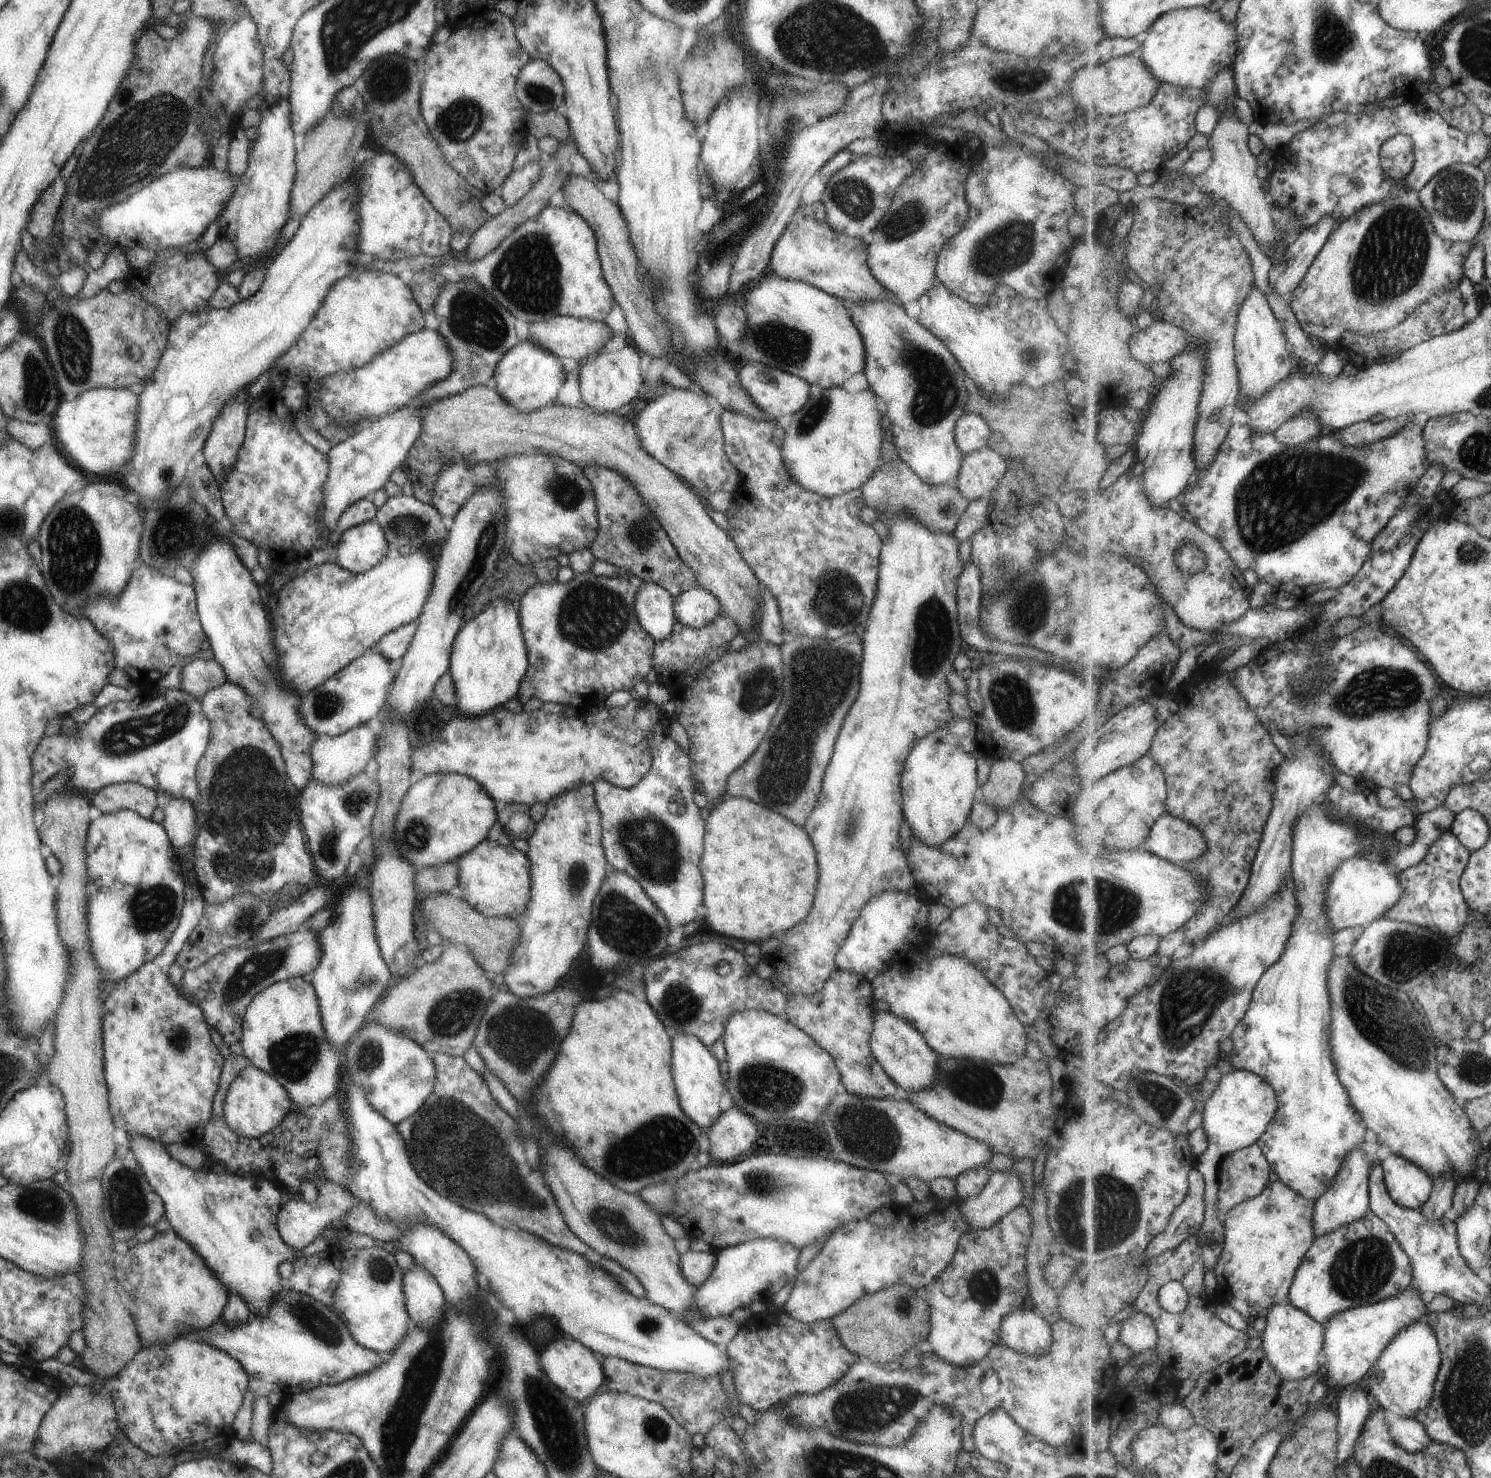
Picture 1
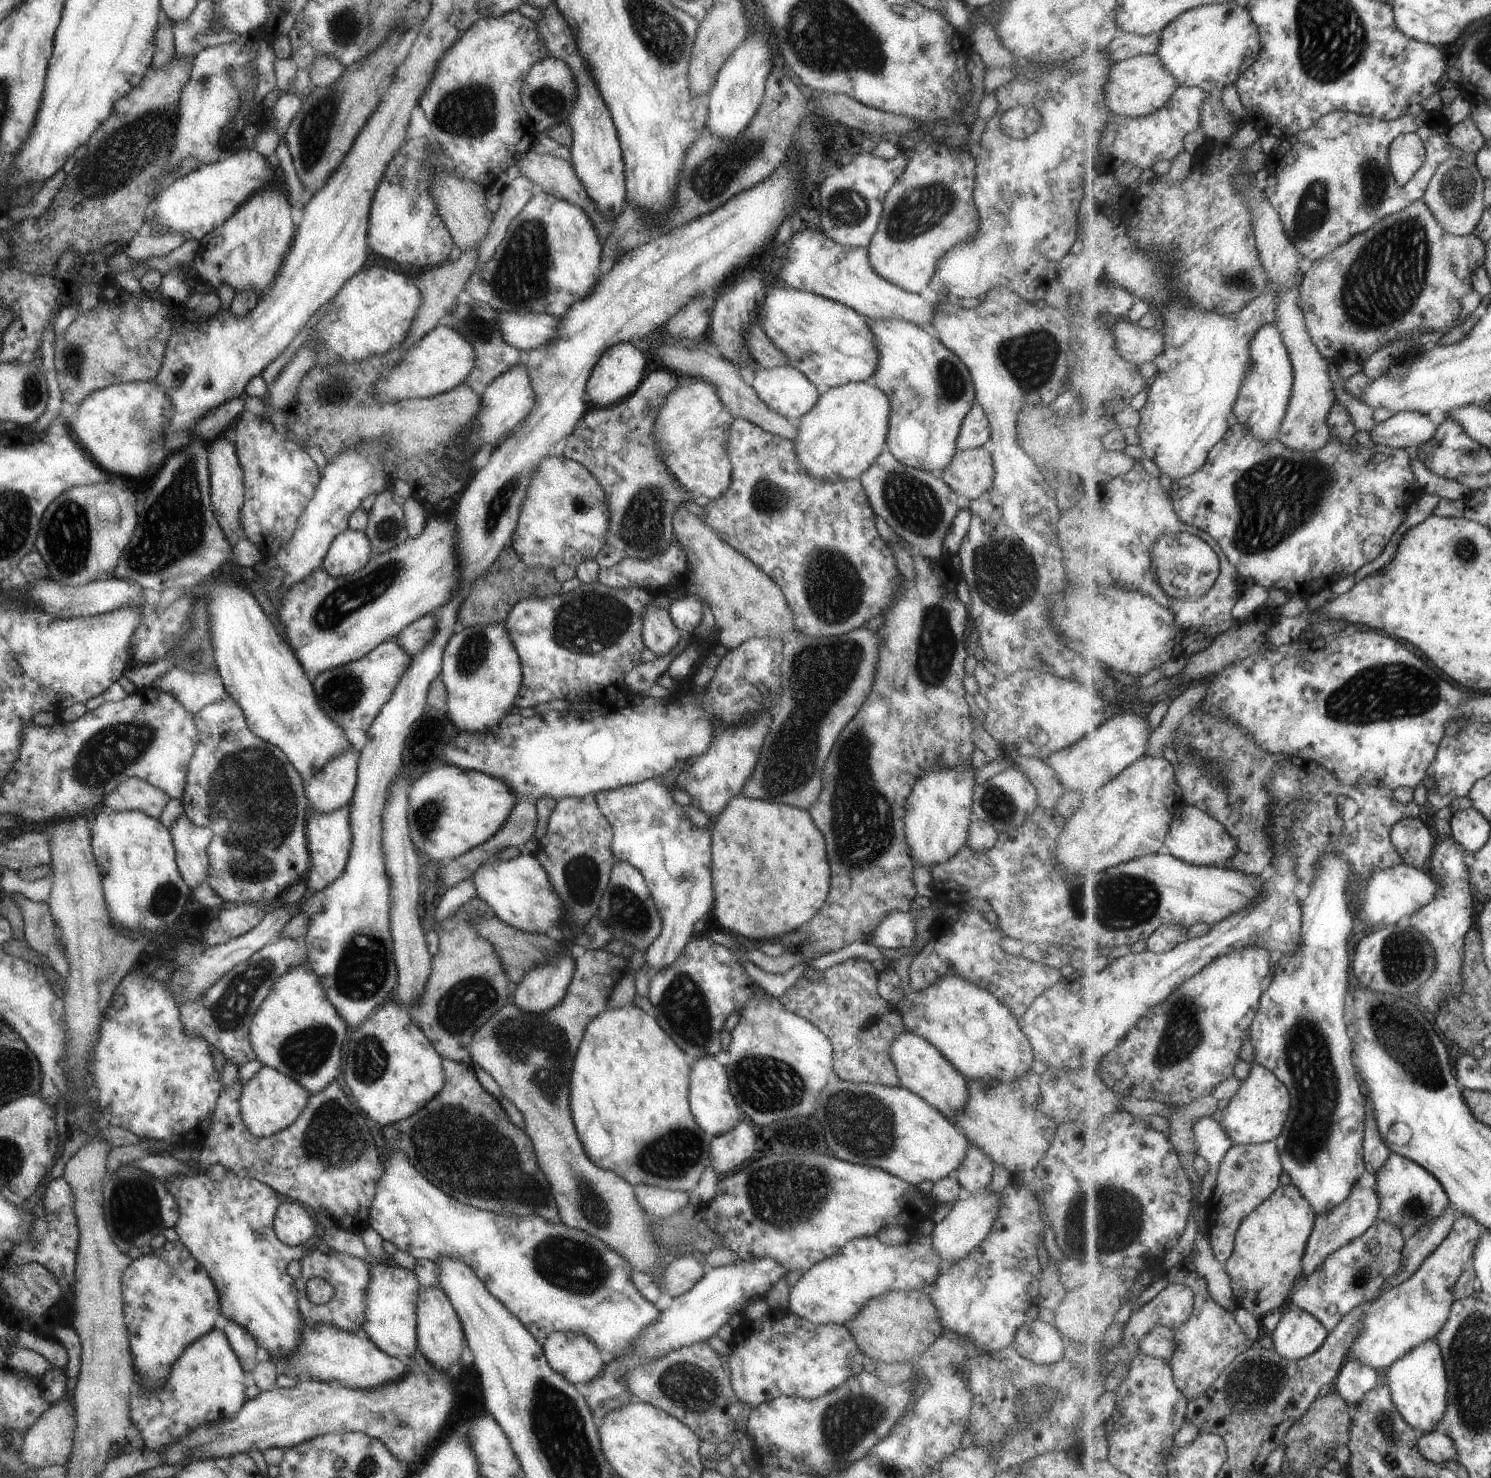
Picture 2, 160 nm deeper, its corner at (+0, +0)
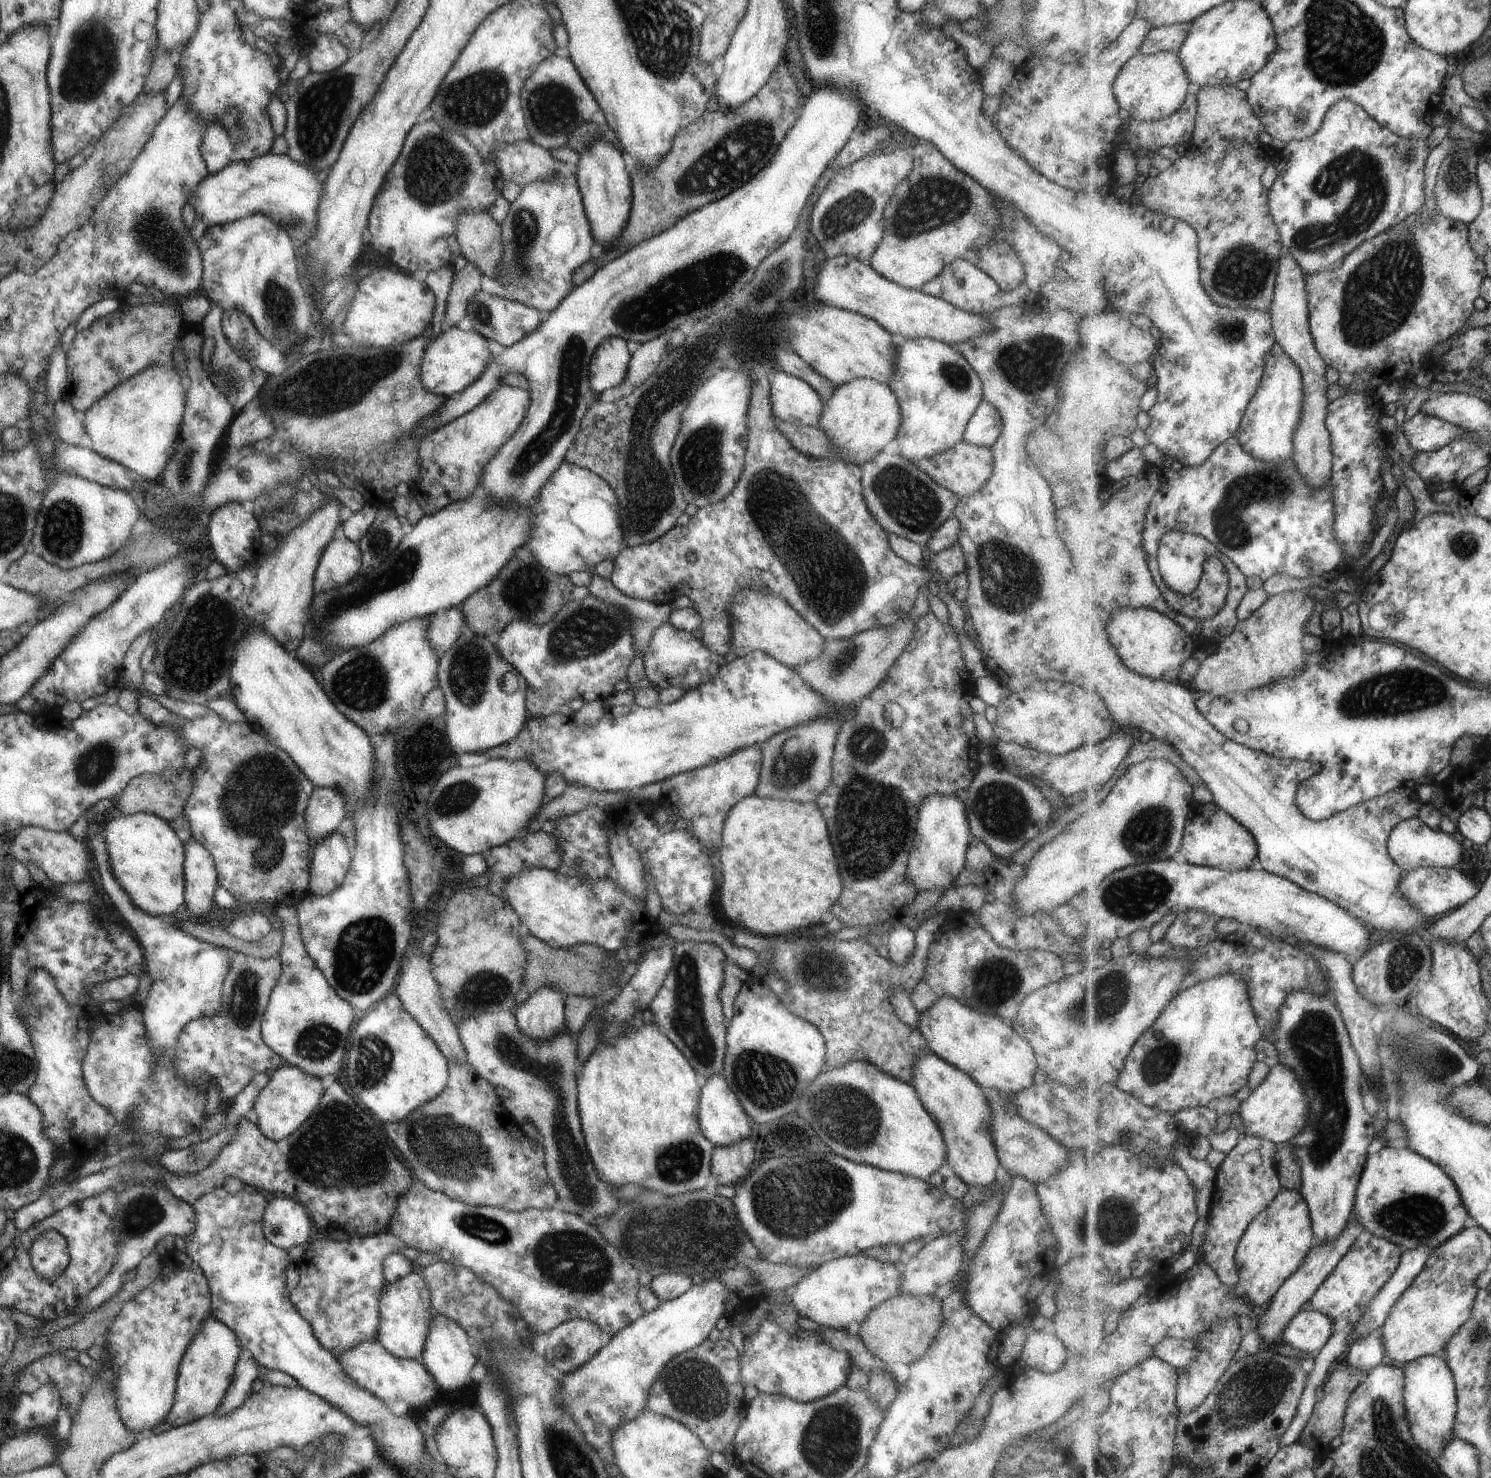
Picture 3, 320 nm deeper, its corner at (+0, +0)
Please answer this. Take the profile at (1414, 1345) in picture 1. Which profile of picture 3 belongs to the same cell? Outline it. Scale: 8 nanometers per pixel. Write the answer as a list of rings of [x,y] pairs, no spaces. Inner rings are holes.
[[[1438,1355],[1418,1358],[1405,1364],[1403,1370],[1406,1372],[1404,1399],[1414,1441],[1423,1452],[1437,1460],[1455,1437],[1458,1395],[1454,1373]]]

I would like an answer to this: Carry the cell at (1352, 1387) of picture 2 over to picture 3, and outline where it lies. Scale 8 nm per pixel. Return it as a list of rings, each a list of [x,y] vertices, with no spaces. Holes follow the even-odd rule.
[[[1379,1327],[1371,1334],[1355,1339],[1345,1353],[1344,1359],[1362,1373],[1369,1374],[1383,1362],[1385,1355],[1384,1336],[1382,1327]]]

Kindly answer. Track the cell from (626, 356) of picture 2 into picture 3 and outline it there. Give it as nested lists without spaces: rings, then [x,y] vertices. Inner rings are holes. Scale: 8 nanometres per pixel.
[[[611,337],[602,340],[593,351],[588,364],[588,385],[595,395],[600,395],[623,380],[631,358],[625,346],[625,339]]]

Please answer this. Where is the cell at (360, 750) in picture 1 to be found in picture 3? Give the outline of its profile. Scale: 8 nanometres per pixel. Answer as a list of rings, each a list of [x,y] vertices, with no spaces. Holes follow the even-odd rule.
[[[314,787],[303,813],[304,831],[309,846],[335,832],[346,815],[342,793],[327,787]]]

